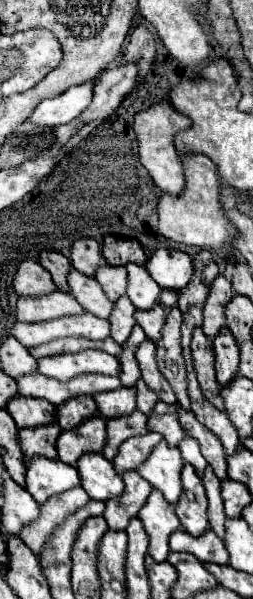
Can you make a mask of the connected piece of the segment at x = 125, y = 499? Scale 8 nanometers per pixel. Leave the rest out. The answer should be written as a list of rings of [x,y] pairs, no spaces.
[[[137,472],[121,474],[121,478],[125,482],[123,494],[119,498],[107,500],[103,512],[103,518],[111,530],[125,530],[127,522],[133,516],[137,516],[139,508],[145,504],[151,492],[151,484],[145,478],[141,478]]]

